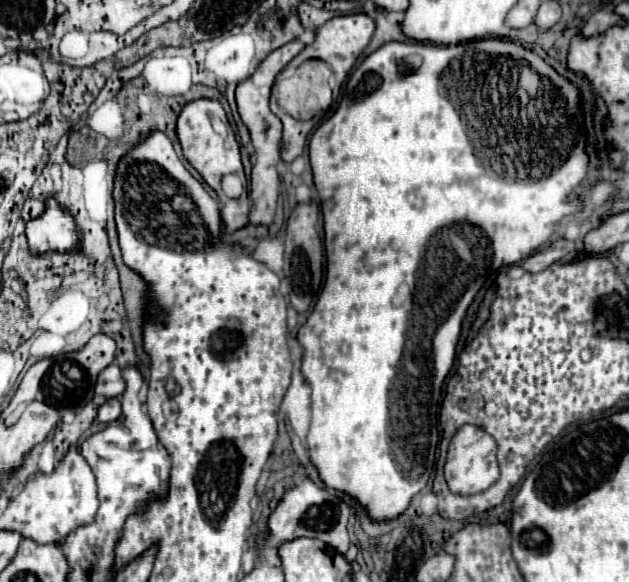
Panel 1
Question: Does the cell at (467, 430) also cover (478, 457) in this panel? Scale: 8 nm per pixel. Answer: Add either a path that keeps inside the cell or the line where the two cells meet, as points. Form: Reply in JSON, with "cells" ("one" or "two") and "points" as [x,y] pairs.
{"cells":"one","points":[[458,448]]}

